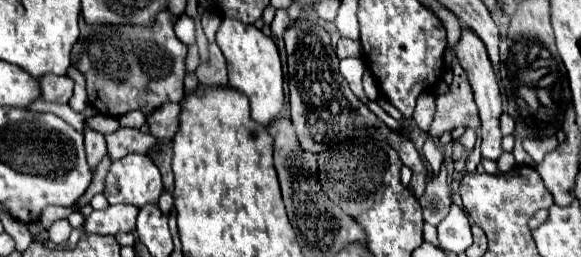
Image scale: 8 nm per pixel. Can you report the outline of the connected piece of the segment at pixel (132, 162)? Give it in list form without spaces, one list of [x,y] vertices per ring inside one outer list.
[[[129,154],[111,164],[103,194],[109,204],[133,204],[137,208],[157,204],[163,194],[159,168],[147,154]]]

